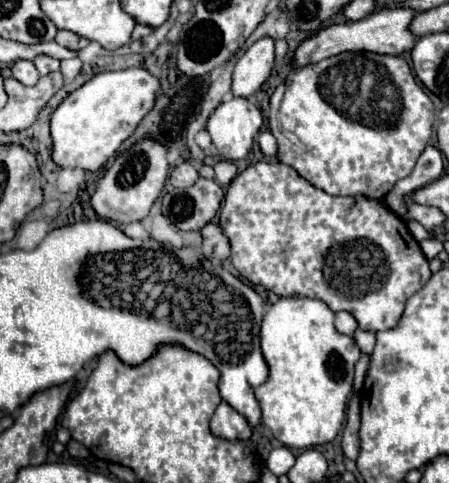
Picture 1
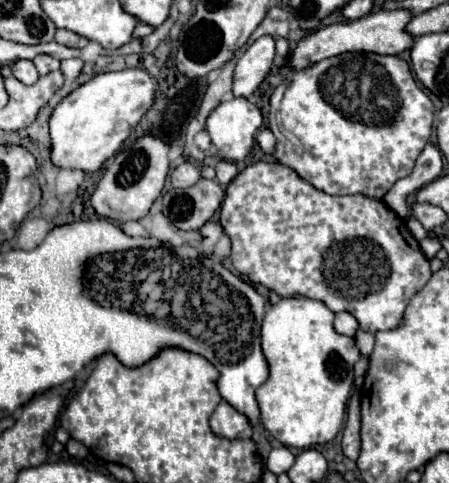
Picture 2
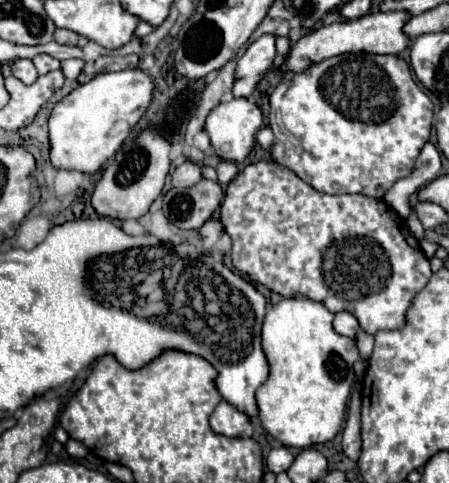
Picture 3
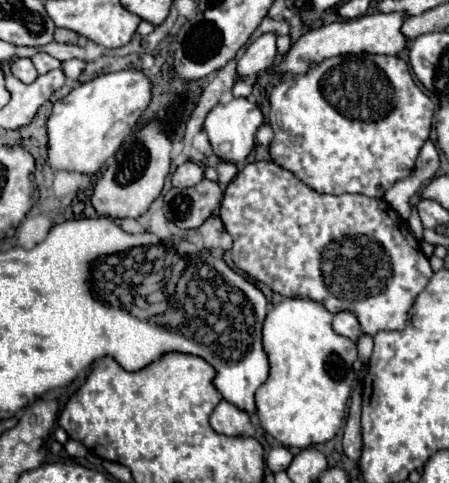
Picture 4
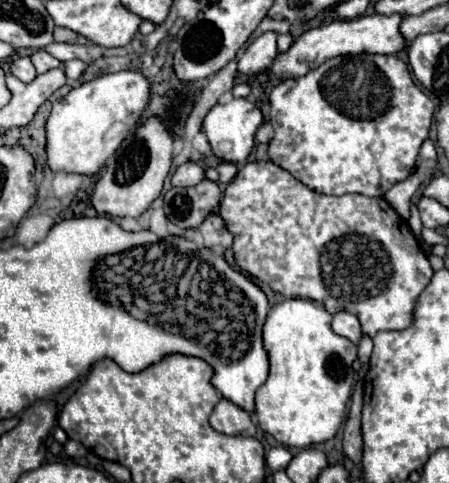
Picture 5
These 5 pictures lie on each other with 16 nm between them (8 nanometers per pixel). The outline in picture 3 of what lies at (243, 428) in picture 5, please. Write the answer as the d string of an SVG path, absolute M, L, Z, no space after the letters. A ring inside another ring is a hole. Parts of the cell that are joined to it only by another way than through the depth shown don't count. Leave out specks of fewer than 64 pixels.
M222 400L210 416L210 426L216 434L228 438L250 438L254 434L254 426L248 414L240 412L226 400Z

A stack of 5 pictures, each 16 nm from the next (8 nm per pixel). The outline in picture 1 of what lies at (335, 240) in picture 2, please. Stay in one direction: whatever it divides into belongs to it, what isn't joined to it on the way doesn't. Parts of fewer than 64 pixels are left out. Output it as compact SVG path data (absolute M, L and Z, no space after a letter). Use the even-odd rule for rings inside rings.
M256 162L256 164L248 166L244 172L240 172L230 182L230 186L226 190L226 198L224 198L224 208L220 210L220 226L222 226L222 232L230 238L230 244L232 244L230 260L234 264L234 268L244 278L248 278L252 284L262 284L264 288L268 288L270 292L274 292L278 296L308 296L308 298L324 300L332 312L340 312L340 310L350 312L358 320L360 328L368 330L368 332L394 328L400 322L410 296L416 294L432 276L428 260L422 254L420 244L410 234L406 222L396 212L386 208L386 204L382 204L380 200L368 198L368 196L330 196L324 190L306 182L302 176L298 176L298 172L294 168L280 164L280 162Z

